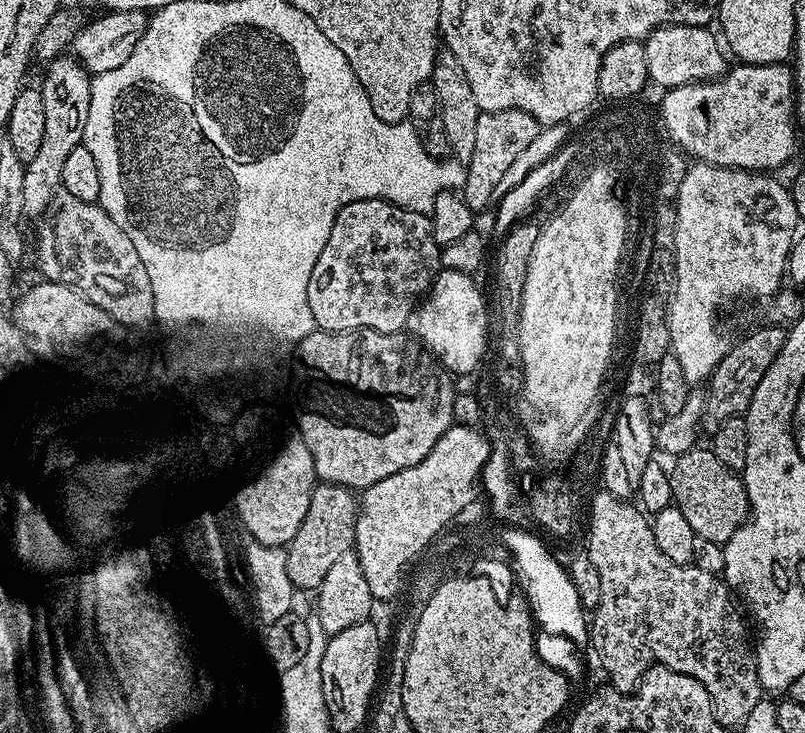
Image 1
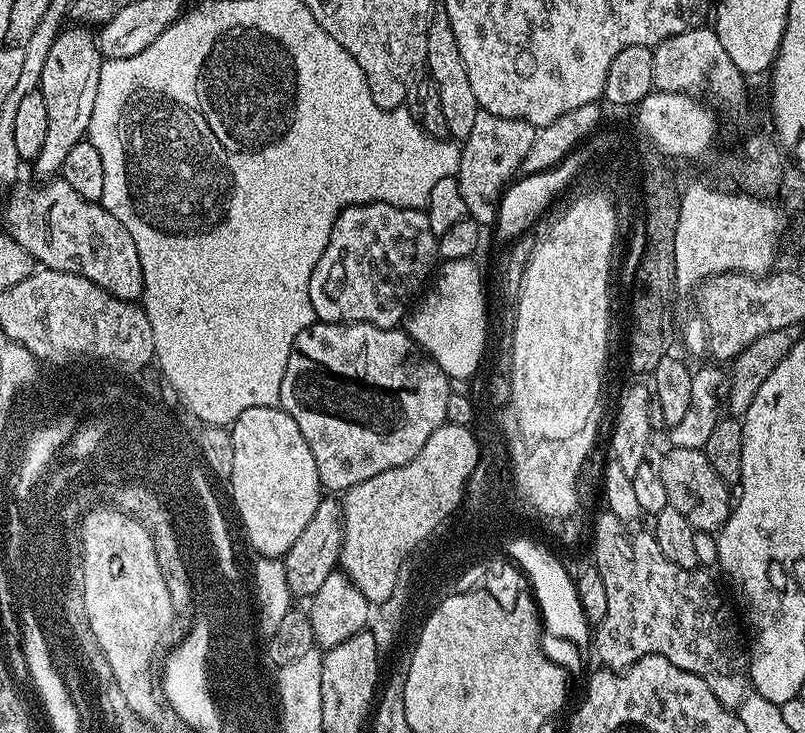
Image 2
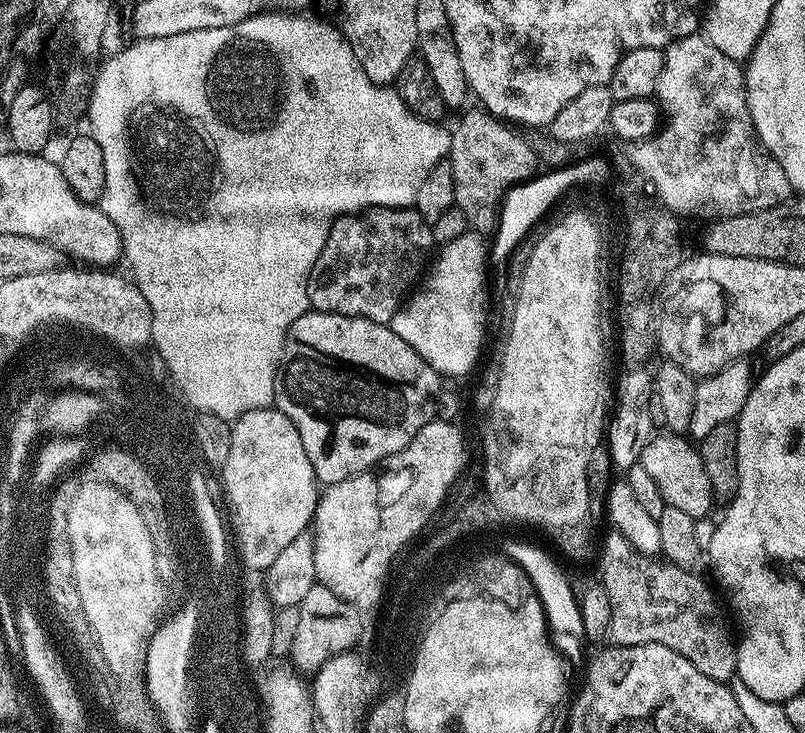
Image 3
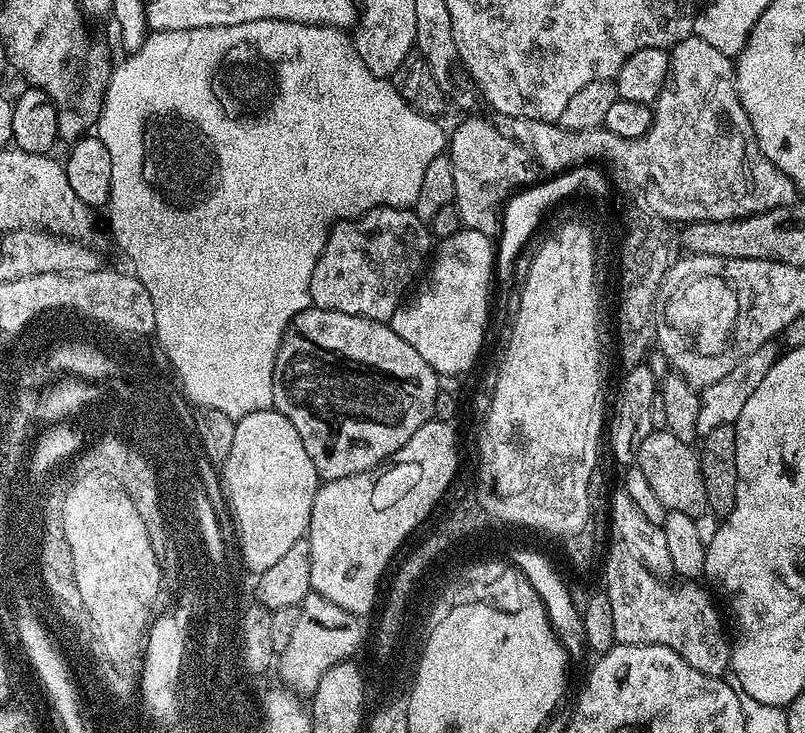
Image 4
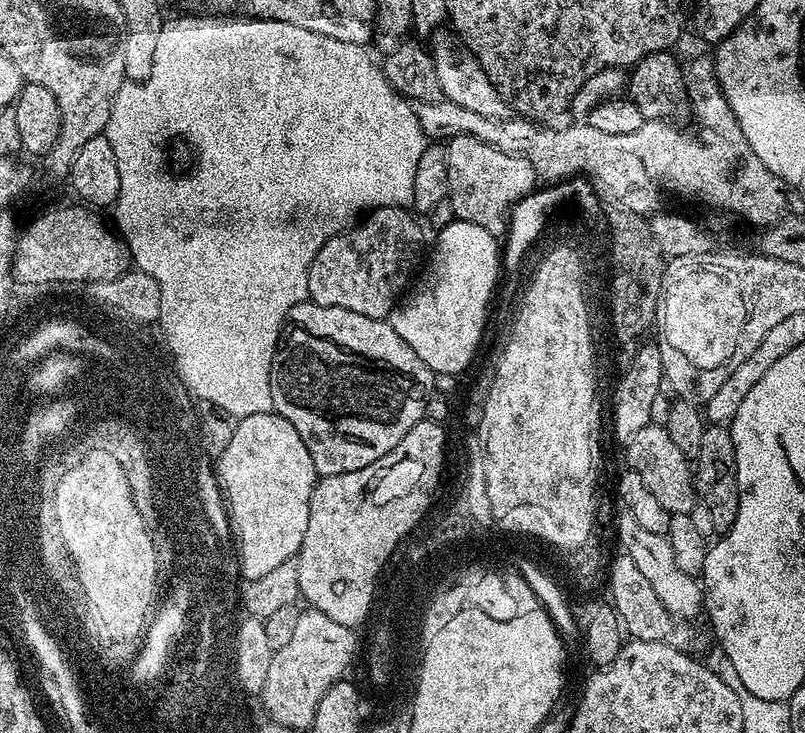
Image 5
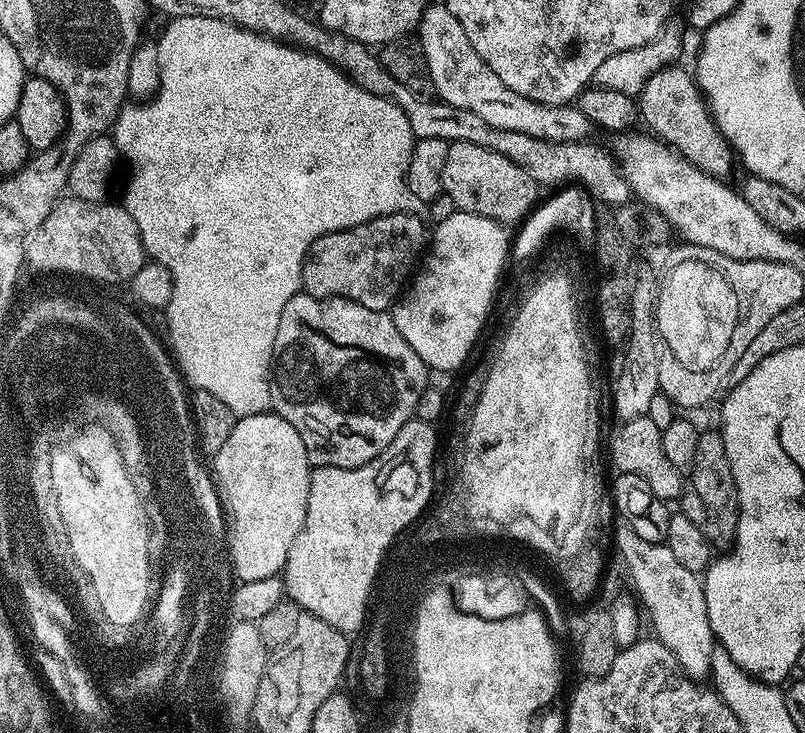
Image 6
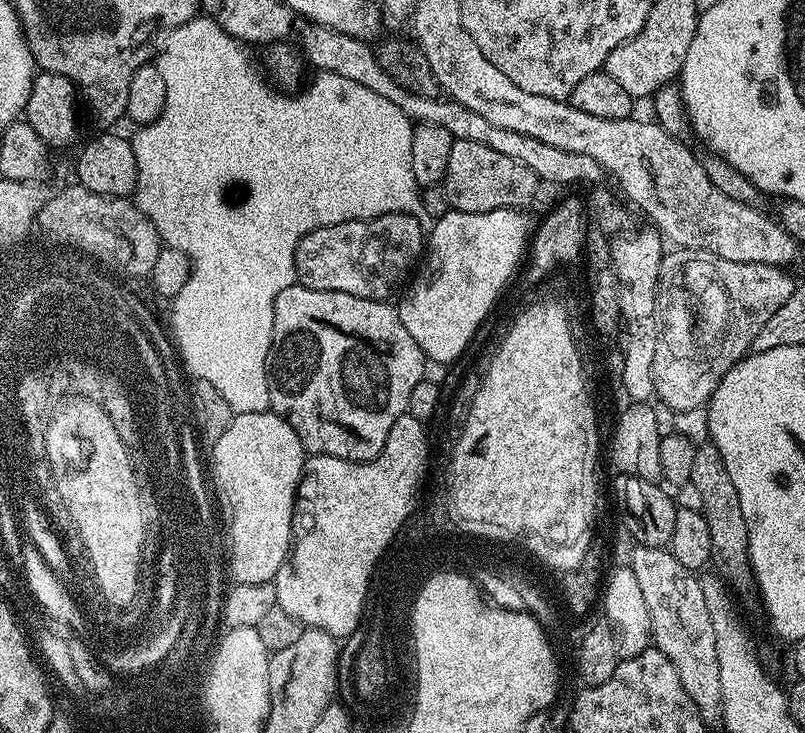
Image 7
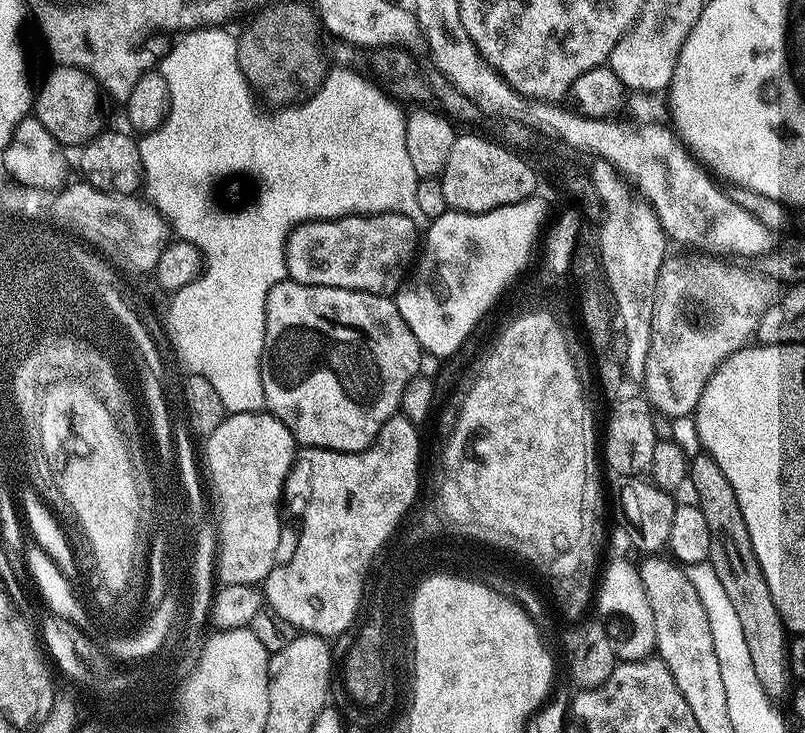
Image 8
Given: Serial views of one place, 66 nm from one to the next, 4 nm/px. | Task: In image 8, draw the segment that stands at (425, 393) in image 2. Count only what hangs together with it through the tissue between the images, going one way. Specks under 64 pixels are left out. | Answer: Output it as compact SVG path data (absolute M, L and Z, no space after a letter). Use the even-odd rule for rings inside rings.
M287 278L279 280L266 298L266 330L264 331L264 353L260 359L260 381L264 391L264 403L267 411L277 416L290 429L297 445L306 448L325 448L335 452L361 452L376 441L376 436L390 417L400 412L402 394L406 390L406 382L419 376L419 356L422 349L418 338L402 322L402 314L398 314L398 306L392 296L379 296L358 290L346 290L338 286L306 286Z

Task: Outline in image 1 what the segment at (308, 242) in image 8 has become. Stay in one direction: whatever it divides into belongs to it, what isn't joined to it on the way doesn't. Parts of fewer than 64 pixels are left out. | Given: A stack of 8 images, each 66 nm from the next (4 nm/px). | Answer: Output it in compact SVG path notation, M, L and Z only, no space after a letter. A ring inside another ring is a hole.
M359 200L358 202L350 202L346 206L342 206L342 210L334 218L334 226L330 230L330 238L326 238L326 246L322 246L322 254L318 254L318 262L314 262L314 274L310 274L310 286L308 287L308 301L310 302L310 314L314 314L314 322L316 328L321 332L353 332L361 328L362 330L378 330L382 334L390 334L391 332L404 332L408 328L408 320L412 313L416 311L421 300L428 294L428 289L432 287L432 283L436 281L437 272L441 271L440 266L440 250L441 245L434 242L434 230L432 229L431 219L425 213L415 212L414 210L406 210L402 206L393 204L391 200Z

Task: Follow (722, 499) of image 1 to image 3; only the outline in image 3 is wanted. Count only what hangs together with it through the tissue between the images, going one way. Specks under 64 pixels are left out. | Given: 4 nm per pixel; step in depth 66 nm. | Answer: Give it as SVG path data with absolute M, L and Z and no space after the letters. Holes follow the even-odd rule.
M656 434L648 441L647 446L640 455L640 464L646 466L650 478L654 478L658 490L662 494L664 503L667 506L675 506L677 510L683 510L684 513L694 517L707 517L712 508L714 493L710 486L710 478L706 478L706 466L702 466L700 449L691 439L685 438L680 434Z

